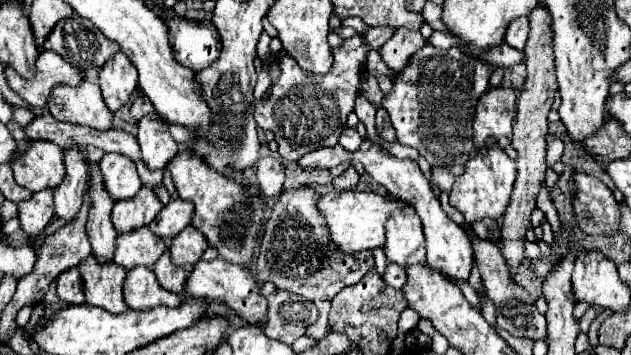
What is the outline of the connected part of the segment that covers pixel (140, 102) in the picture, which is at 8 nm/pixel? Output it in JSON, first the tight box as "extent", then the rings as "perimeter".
{"extent":[130,94,156,122],"perimeter":[[[140,94],[140,96],[134,98],[134,102],[132,102],[132,106],[130,106],[130,114],[132,114],[134,122],[140,122],[142,116],[156,114],[156,110],[154,110],[152,102],[148,100],[148,96],[146,96],[146,94]]]}

